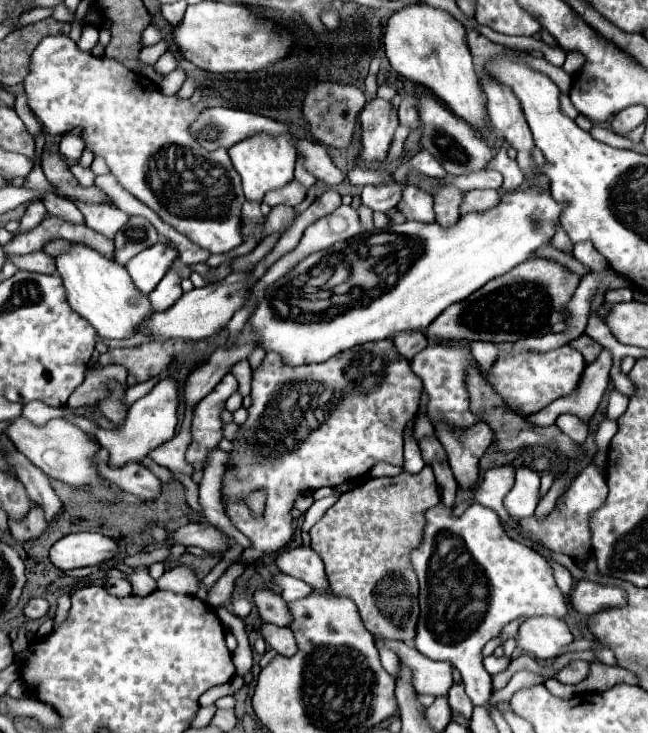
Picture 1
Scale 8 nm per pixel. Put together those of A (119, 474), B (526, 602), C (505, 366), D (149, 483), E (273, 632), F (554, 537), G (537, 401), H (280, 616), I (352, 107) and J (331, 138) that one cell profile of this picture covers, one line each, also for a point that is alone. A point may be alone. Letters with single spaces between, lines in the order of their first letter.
A D
B
C G
E
F
H
I J

